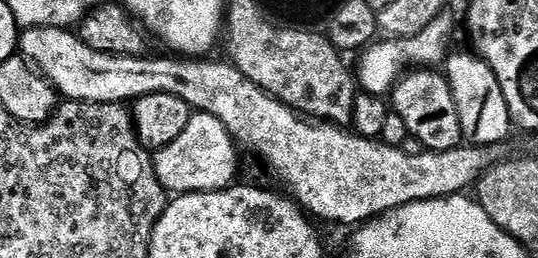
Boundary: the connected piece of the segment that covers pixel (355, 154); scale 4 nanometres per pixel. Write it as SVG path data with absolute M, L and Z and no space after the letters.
M32 26L24 29L19 35L18 53L50 80L64 99L73 102L127 104L146 94L168 94L185 100L192 111L217 116L217 120L229 128L236 143L256 150L275 169L276 176L292 190L290 193L308 215L316 219L324 218L327 222L340 222L350 228L366 224L380 214L388 214L398 206L424 202L430 198L450 198L452 194L470 191L467 190L470 186L472 189L492 166L504 161L509 154L507 142L499 142L496 146L464 144L452 150L424 150L421 154L411 154L406 148L399 147L398 150L395 146L386 146L386 141L362 138L360 134L337 126L334 122L312 120L300 114L267 94L227 60L207 62L211 60L200 60L195 56L122 58L105 52L93 52L89 44L79 39L78 33L61 26Z

